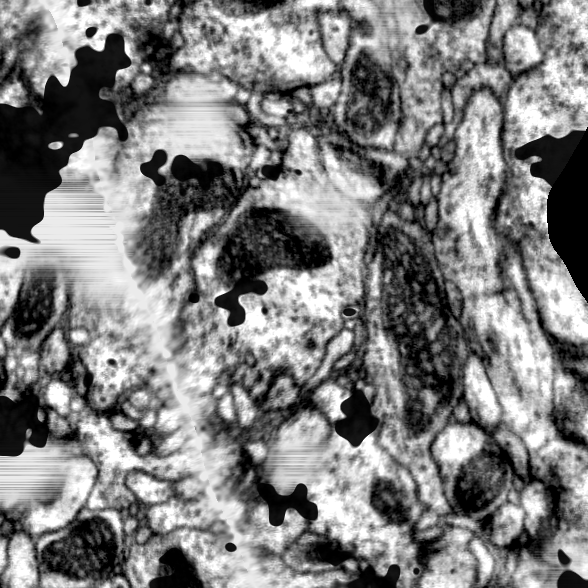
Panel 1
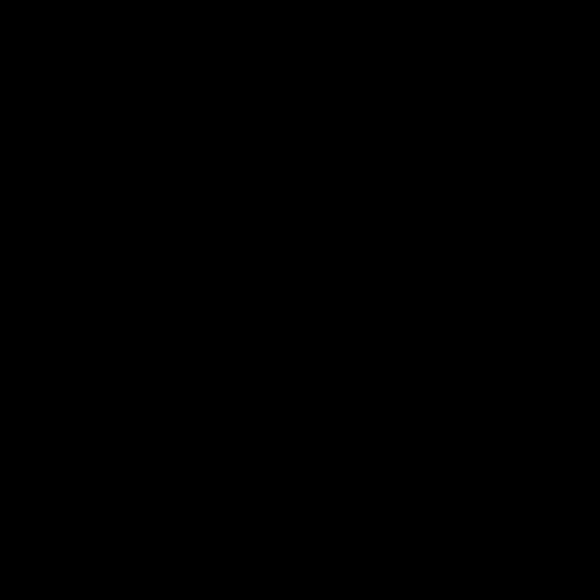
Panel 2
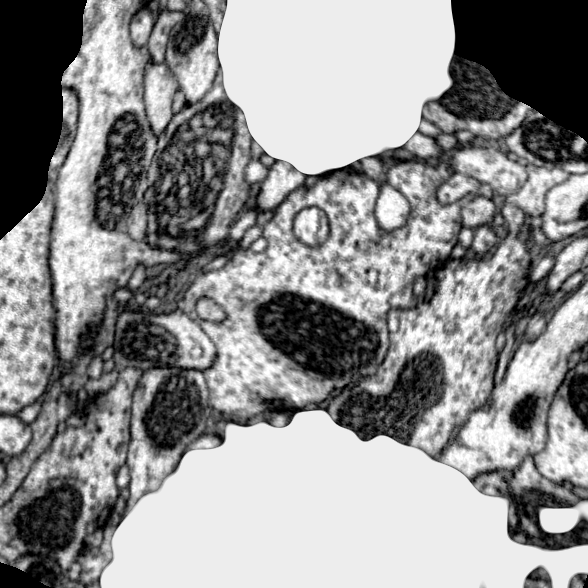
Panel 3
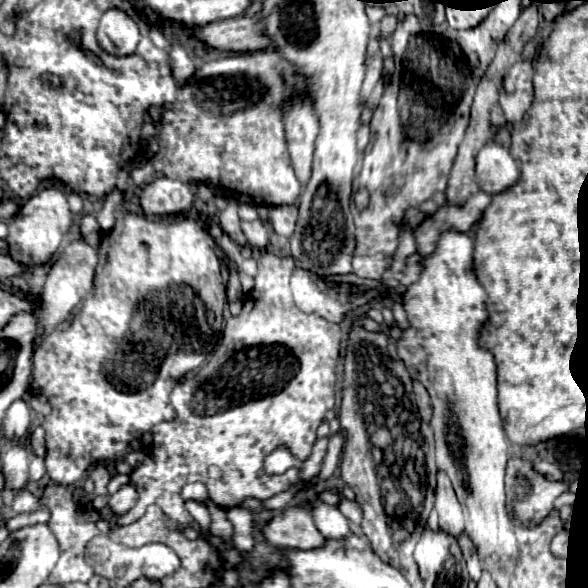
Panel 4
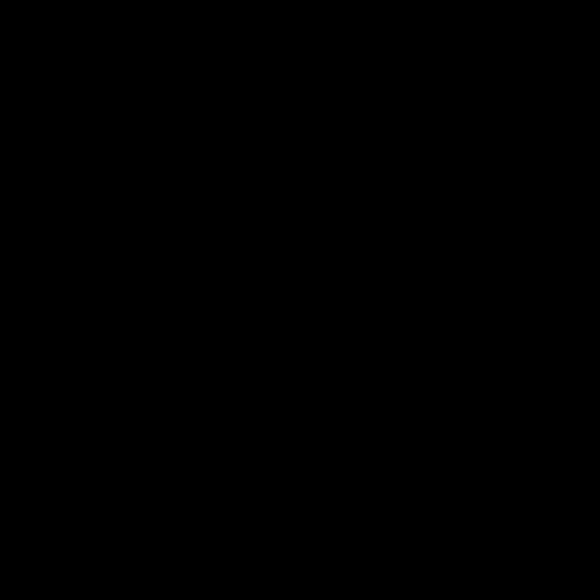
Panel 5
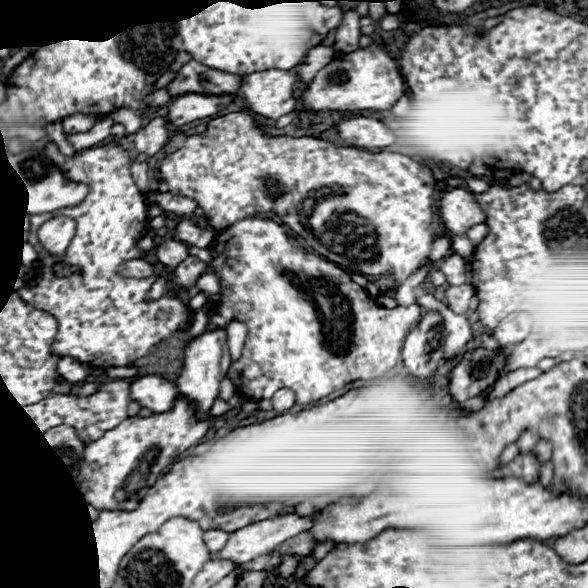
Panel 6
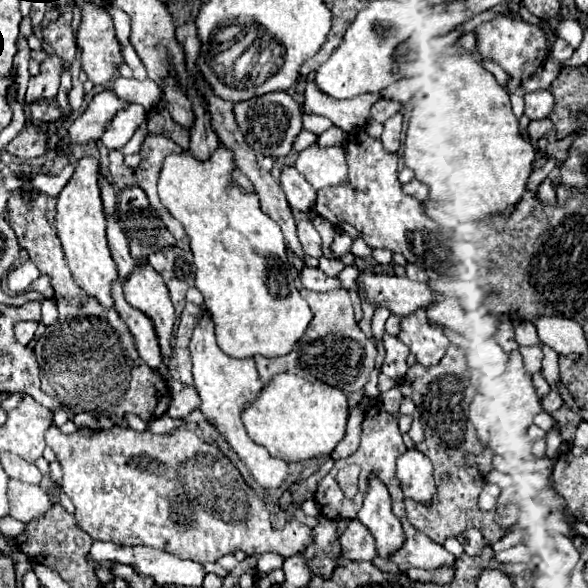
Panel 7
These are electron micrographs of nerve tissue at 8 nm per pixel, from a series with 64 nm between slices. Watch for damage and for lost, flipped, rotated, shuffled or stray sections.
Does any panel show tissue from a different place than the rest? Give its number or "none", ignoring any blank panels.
7

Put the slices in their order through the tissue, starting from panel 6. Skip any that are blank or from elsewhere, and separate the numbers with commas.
6, 1, 4, 3

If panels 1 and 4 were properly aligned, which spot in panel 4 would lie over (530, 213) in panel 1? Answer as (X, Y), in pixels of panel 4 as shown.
(507, 344)

